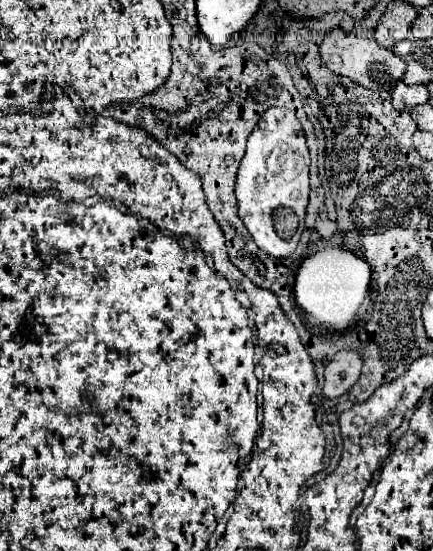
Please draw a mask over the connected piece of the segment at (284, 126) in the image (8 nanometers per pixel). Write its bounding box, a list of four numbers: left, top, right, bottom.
[235,107,309,257]

